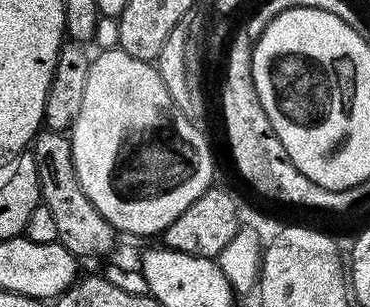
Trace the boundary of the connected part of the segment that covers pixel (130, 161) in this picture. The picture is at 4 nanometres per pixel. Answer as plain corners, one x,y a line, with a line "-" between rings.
120,47
105,49
90,60
79,119
75,119
71,130
73,174
87,199
95,203
99,215
103,215
118,234
134,233
137,237
164,234
165,228
175,223
175,219
214,184
209,141
181,109
184,108
171,99
165,78
156,64
135,59

